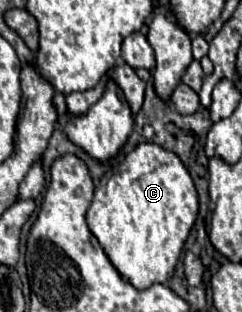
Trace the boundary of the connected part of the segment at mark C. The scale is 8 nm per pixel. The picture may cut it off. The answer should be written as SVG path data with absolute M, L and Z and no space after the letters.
M145 141L119 165L105 171L87 211L87 225L115 269L137 289L147 289L173 275L197 211L197 191L181 159L161 145Z

